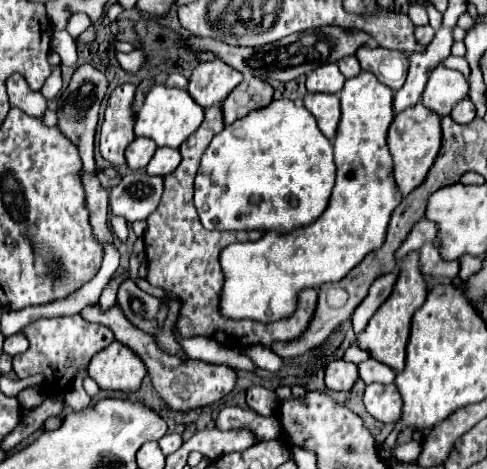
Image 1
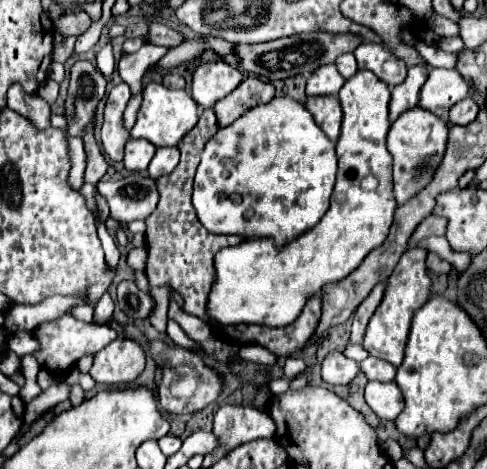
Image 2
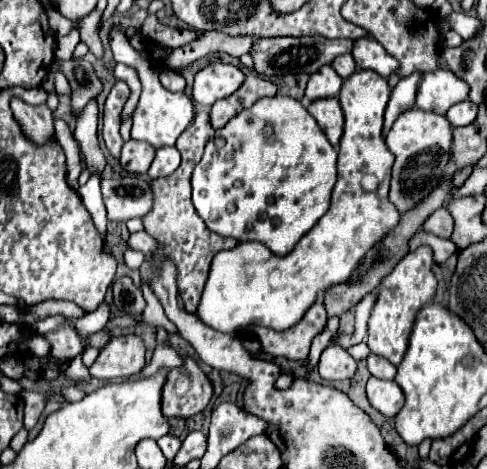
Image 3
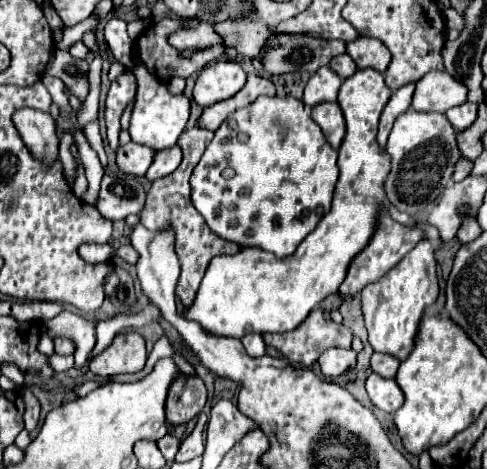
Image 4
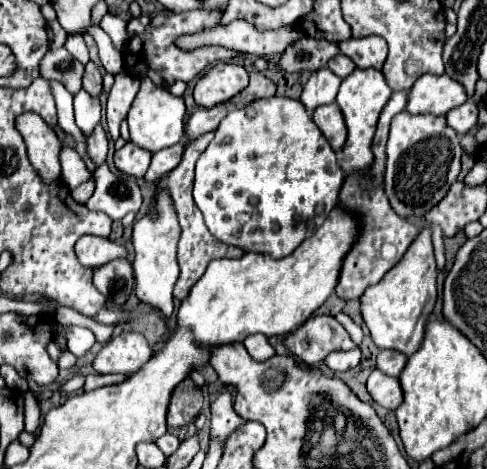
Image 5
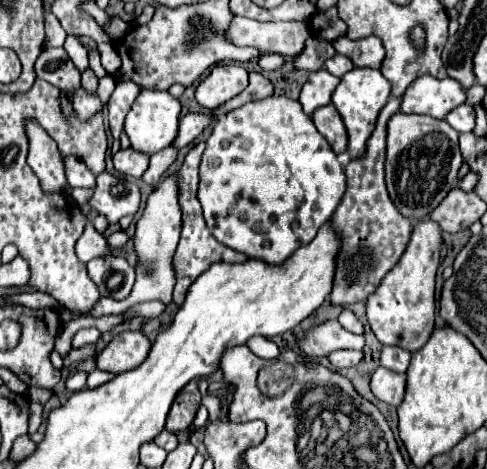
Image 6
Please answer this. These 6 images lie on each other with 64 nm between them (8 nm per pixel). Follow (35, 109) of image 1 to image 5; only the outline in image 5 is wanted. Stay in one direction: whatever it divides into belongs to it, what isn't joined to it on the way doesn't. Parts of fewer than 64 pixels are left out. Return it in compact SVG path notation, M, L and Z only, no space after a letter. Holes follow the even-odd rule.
M36 112L20 114L16 118L16 128L26 142L28 158L40 176L48 182L60 180L60 142L56 132L52 132L52 128Z

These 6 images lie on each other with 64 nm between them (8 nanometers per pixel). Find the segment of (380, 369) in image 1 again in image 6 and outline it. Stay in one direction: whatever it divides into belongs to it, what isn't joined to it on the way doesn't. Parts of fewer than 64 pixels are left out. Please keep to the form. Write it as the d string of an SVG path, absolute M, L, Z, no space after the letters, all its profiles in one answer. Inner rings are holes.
M384 346L382 348L382 356L380 356L380 366L392 370L392 372L406 372L408 364L410 364L412 354L404 352L404 348L392 348L392 346Z

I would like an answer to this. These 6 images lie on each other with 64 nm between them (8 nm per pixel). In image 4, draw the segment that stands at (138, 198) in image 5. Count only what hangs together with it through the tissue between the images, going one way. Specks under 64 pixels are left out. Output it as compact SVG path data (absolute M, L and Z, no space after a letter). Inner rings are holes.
M122 174L118 178L104 176L98 212L108 220L124 220L128 214L140 214L146 204L144 186L132 174Z

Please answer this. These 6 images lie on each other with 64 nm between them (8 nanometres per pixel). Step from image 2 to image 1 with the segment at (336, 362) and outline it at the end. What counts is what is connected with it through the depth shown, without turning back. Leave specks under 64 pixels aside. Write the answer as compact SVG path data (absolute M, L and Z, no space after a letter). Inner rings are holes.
M332 360L326 368L326 386L328 386L328 390L350 392L356 380L358 380L356 364L352 364L352 362Z

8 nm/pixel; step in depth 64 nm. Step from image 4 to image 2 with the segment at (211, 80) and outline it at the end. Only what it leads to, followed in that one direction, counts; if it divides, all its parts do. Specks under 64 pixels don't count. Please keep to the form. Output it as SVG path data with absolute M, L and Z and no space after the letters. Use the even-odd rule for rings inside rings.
M226 62L200 64L192 76L192 98L202 108L212 108L218 100L228 96L242 78L242 72Z

